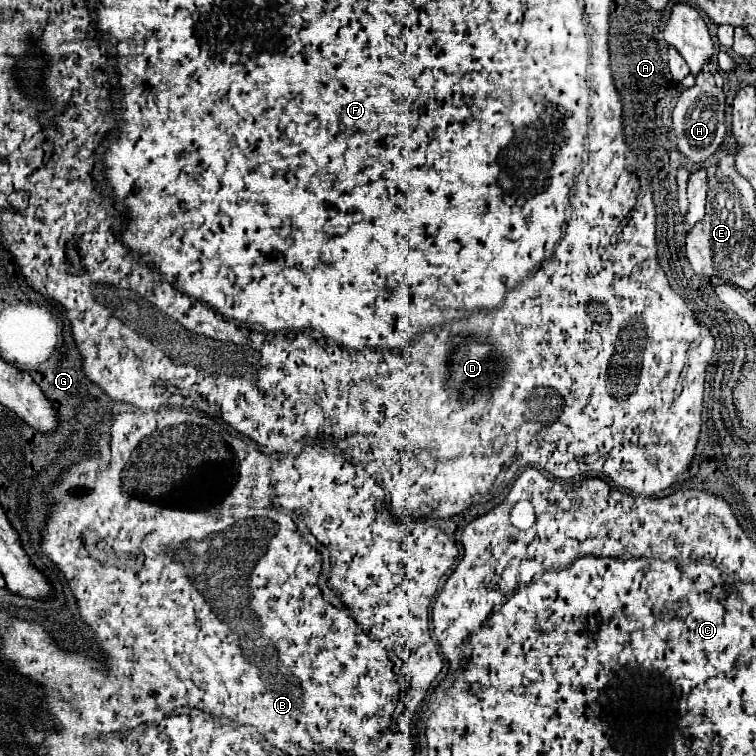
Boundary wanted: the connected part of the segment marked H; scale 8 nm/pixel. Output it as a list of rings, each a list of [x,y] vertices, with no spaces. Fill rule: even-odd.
[[[706,64],[696,76],[696,86],[682,90],[676,108],[672,112],[674,120],[674,134],[678,142],[678,150],[692,162],[700,164],[708,160],[722,144],[726,136],[726,122],[724,122],[724,92],[714,84],[714,78]]]

